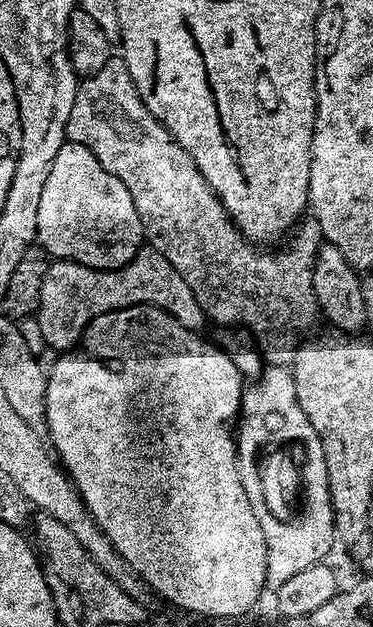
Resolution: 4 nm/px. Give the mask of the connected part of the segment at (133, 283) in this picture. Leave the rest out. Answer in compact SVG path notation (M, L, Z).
M153 250L142 256L132 268L124 268L122 272L105 272L78 260L50 259L32 315L37 317L39 330L43 330L44 343L60 346L73 340L87 320L99 310L132 300L162 300L182 310L192 309L195 304L191 281L177 269L175 262Z

